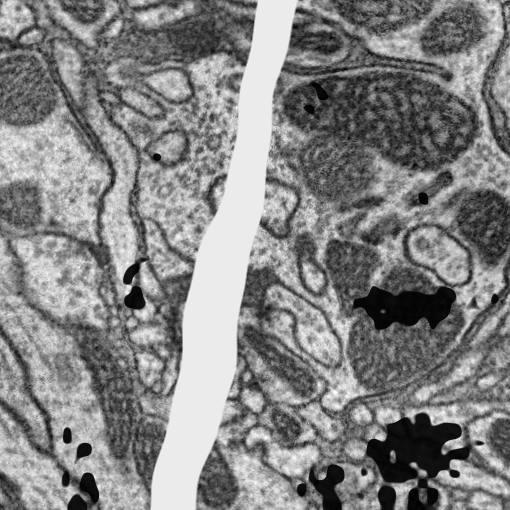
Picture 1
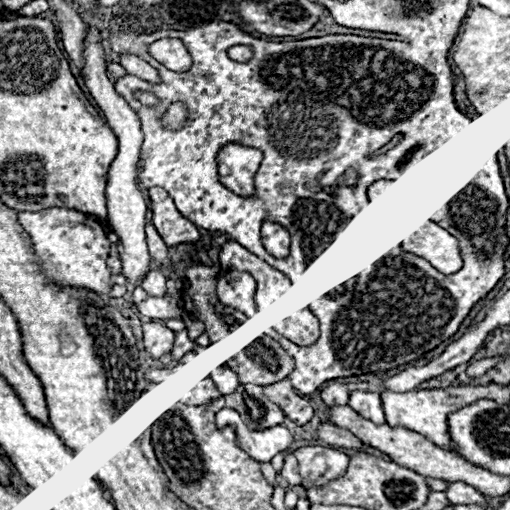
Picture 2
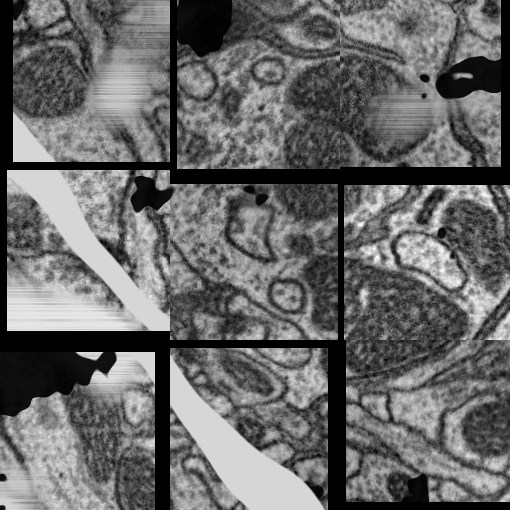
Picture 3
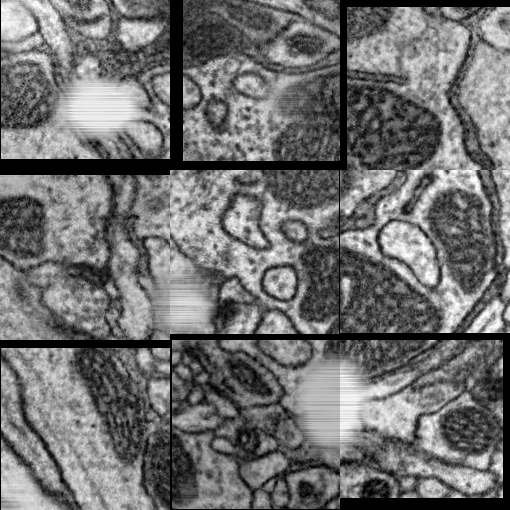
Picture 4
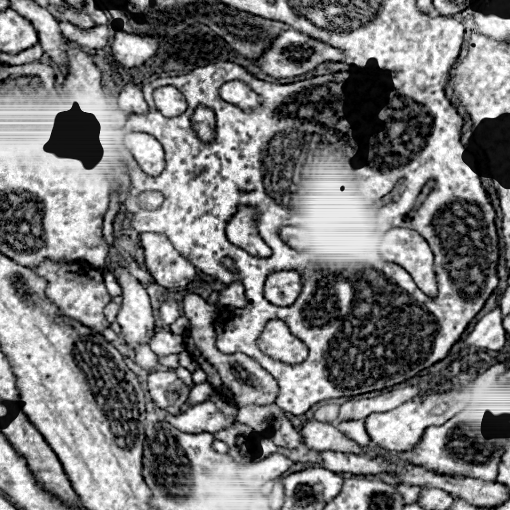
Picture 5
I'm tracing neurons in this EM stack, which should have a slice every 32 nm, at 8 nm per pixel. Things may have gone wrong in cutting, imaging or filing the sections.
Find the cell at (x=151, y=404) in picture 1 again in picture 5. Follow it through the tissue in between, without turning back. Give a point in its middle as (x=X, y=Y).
(x=204, y=418)

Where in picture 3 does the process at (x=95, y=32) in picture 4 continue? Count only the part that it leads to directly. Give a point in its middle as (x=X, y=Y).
(x=133, y=16)

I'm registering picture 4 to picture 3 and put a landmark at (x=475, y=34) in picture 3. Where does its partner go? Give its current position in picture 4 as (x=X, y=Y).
(x=488, y=48)

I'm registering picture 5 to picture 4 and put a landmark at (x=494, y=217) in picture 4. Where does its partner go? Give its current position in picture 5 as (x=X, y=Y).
(x=494, y=225)

